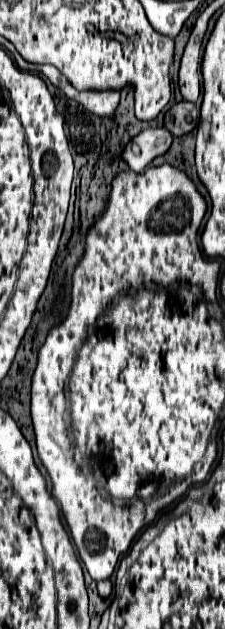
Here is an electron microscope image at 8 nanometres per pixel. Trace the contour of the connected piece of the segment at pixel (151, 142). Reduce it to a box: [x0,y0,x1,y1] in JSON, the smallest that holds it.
[124,128,174,172]

